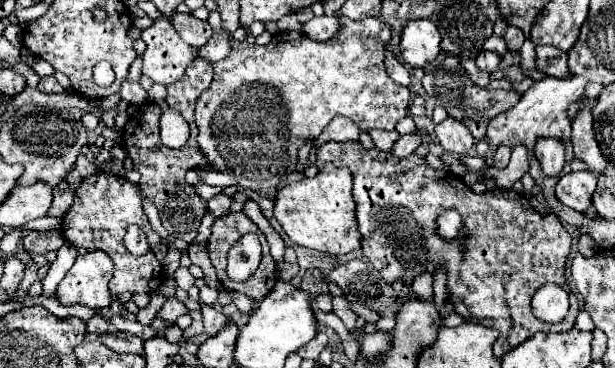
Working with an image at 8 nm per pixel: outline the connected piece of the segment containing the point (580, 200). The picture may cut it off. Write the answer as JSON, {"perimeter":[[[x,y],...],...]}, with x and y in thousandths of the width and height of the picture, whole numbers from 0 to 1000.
{"perimeter":[[[927,467],[911,478],[904,500],[904,538],[937,571],[953,576],[959,565],[959,533],[969,516],[969,478],[963,467]]]}

